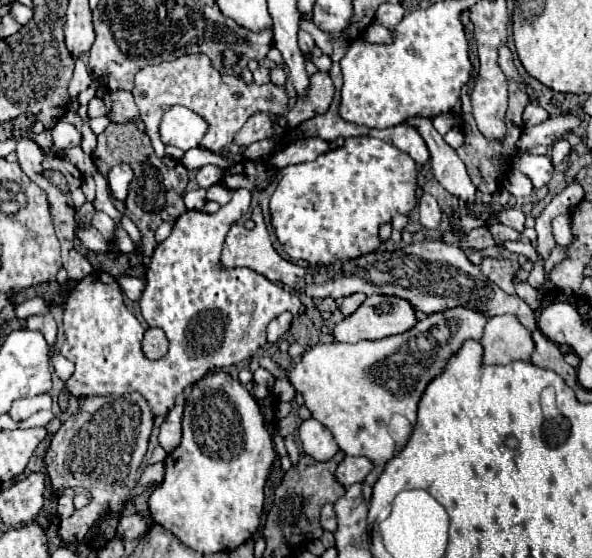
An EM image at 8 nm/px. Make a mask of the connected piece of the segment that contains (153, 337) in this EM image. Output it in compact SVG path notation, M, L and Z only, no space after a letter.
M149 327L145 331L141 345L143 345L145 357L149 357L149 359L161 359L169 349L169 341L167 341L163 329L159 329L159 327Z

